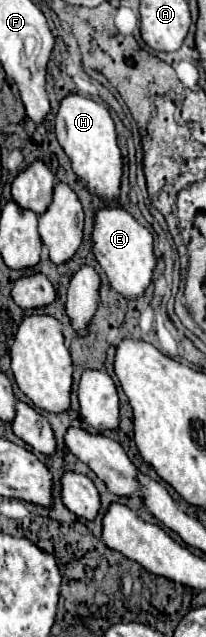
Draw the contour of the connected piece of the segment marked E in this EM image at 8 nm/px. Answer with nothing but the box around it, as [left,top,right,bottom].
[92,207,156,299]

